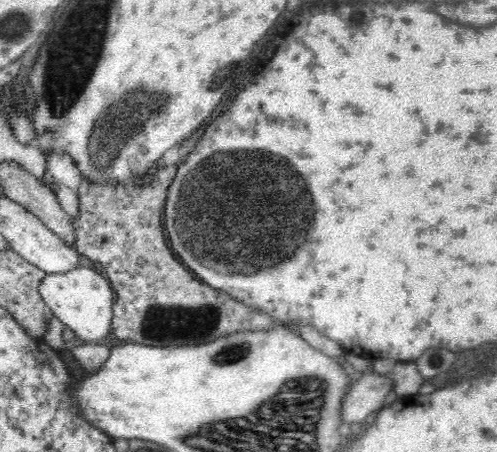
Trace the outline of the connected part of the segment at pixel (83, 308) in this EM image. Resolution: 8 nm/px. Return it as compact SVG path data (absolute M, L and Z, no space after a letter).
M84 264L58 274L47 274L39 293L58 320L71 328L76 338L86 343L100 343L108 336L113 321L113 288L111 282Z

